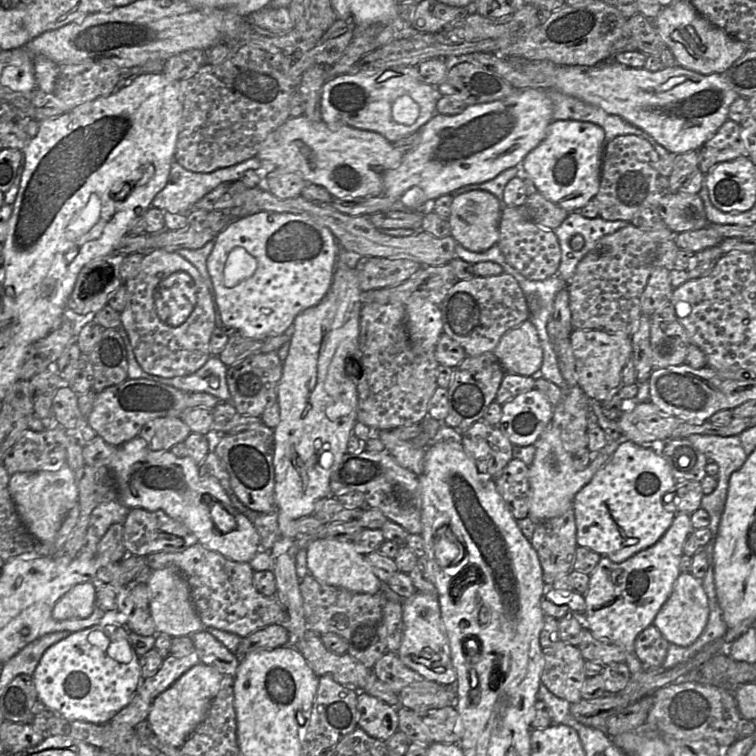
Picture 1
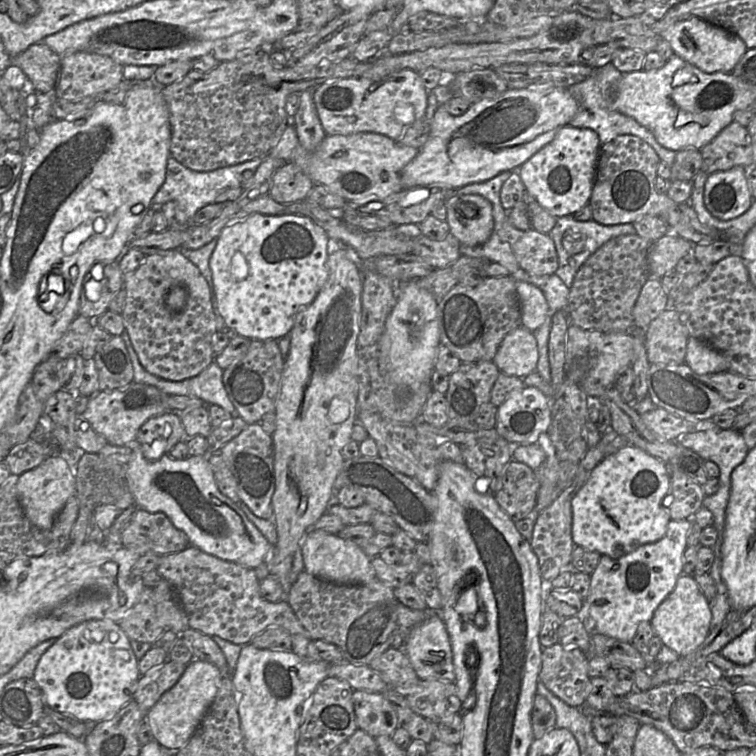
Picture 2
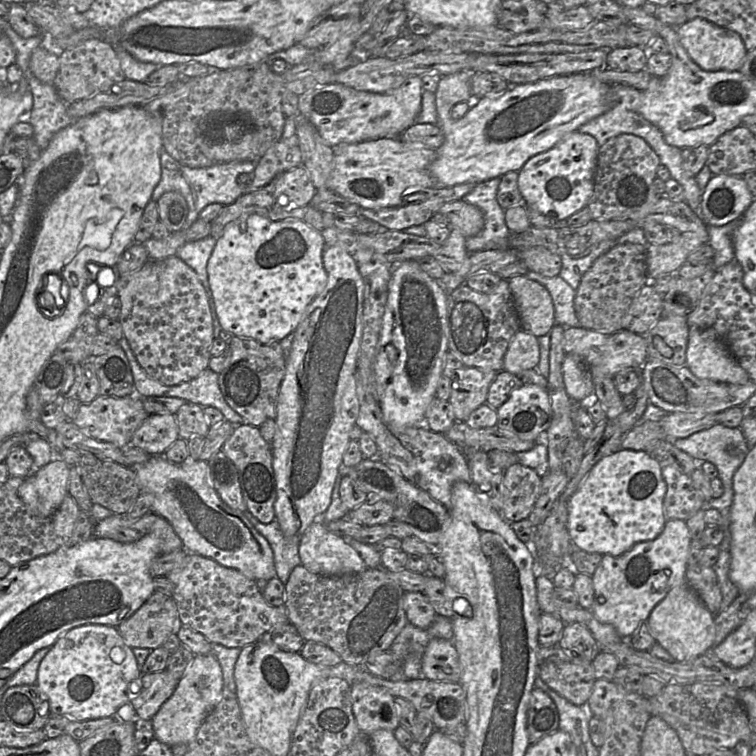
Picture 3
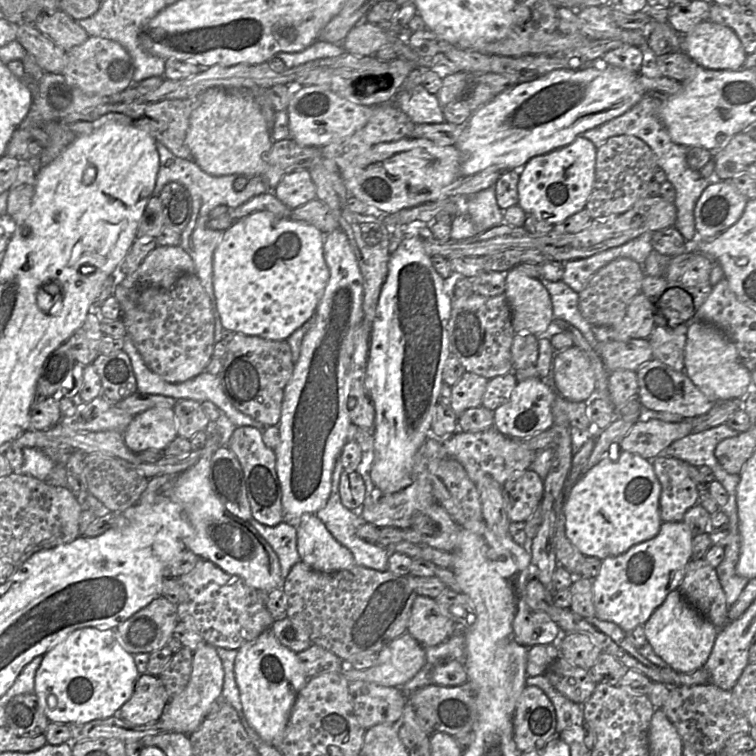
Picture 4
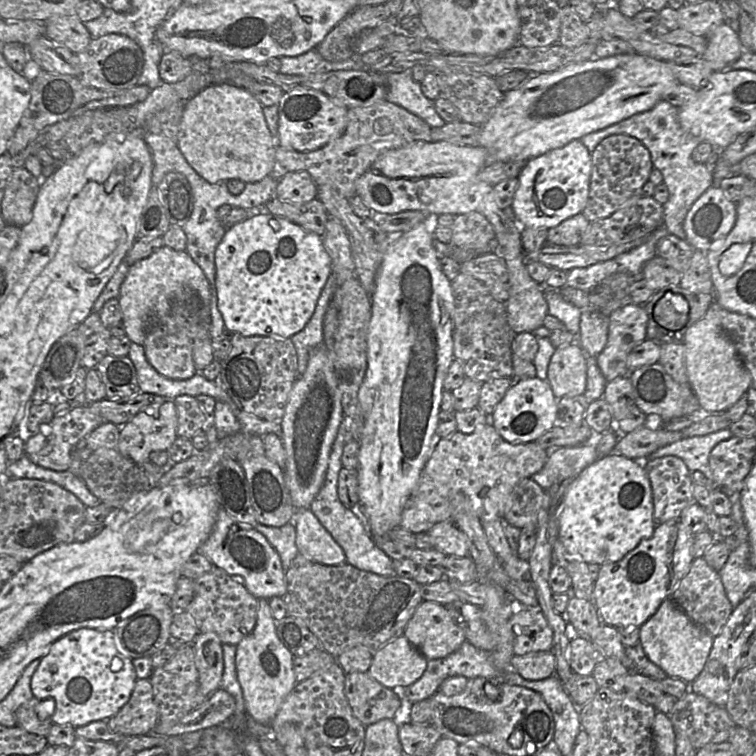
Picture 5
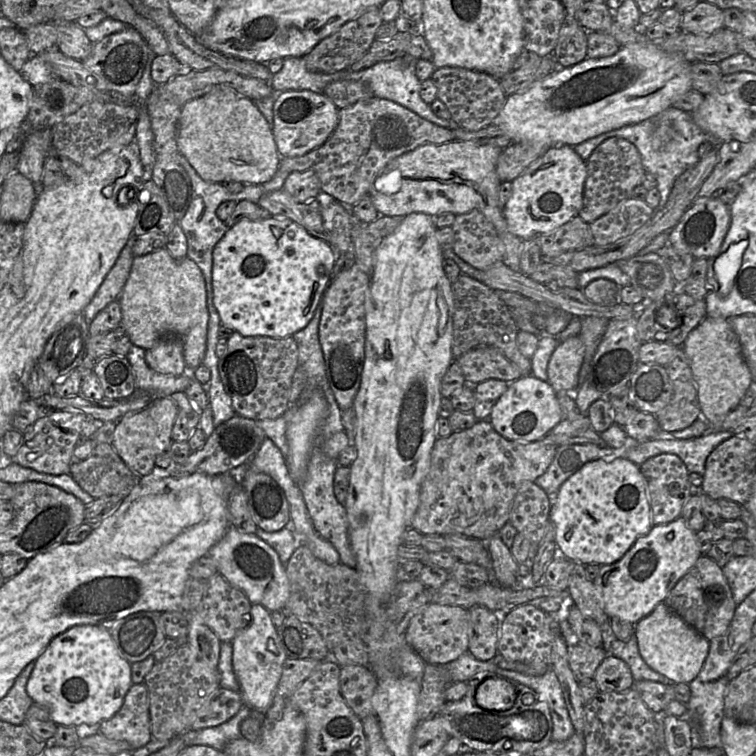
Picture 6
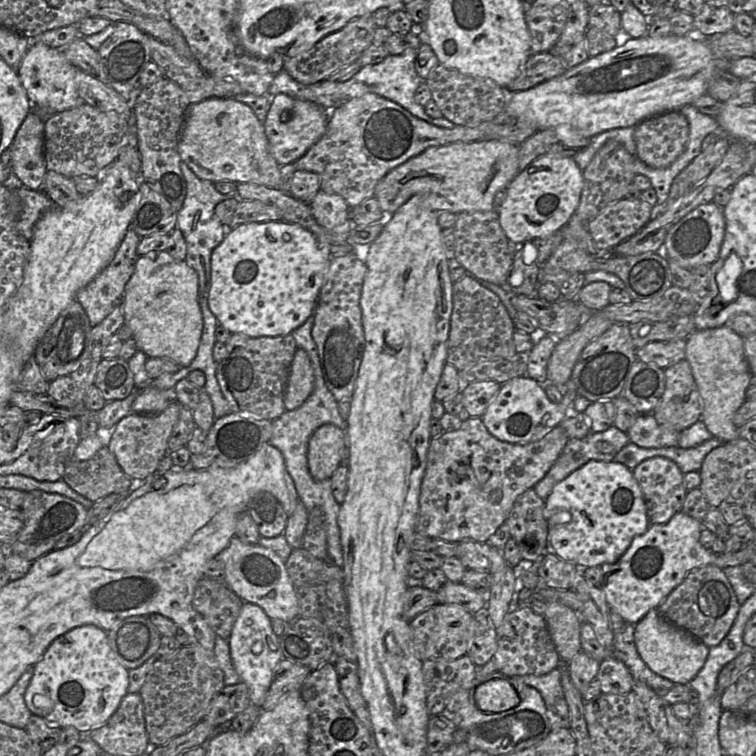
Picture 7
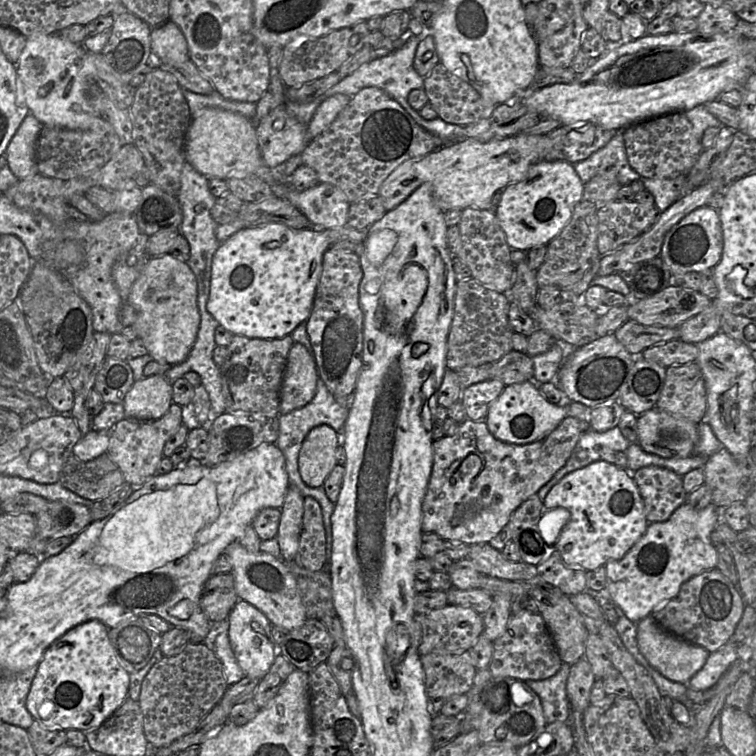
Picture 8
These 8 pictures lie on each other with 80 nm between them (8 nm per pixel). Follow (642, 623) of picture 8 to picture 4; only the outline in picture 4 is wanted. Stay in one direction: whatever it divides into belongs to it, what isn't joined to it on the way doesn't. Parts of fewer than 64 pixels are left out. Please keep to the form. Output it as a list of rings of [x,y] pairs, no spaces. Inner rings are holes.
[[[678,589],[668,593],[643,626],[647,642],[654,652],[670,668],[682,673],[689,673],[704,666],[719,630],[689,604]]]

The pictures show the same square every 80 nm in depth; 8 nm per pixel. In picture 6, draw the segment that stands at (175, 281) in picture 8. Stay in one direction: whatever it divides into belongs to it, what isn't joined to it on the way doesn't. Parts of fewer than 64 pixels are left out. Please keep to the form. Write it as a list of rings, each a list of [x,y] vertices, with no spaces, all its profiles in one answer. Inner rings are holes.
[[[166,248],[134,257],[118,302],[122,311],[121,326],[133,345],[146,351],[164,335],[173,334],[183,342],[187,369],[195,370],[202,365],[207,347],[209,313],[203,274],[194,261],[187,256],[175,259]]]

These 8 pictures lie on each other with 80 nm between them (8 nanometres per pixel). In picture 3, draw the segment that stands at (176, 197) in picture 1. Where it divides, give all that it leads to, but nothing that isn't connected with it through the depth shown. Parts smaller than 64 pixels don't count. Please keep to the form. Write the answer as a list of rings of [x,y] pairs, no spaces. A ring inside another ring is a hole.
[[[163,149],[160,153],[161,179],[155,187],[151,200],[157,202],[166,192],[179,192],[188,204],[188,215],[185,227],[191,226],[199,219],[200,212],[209,204],[219,203],[223,206],[234,203],[246,193],[237,183],[237,178],[242,173],[254,173],[258,162],[229,162],[215,163],[208,168],[189,168],[180,164]]]

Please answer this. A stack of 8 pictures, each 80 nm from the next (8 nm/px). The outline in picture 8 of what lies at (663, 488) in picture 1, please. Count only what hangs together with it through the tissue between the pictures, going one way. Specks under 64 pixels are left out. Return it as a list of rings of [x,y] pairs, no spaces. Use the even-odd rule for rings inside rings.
[[[599,460],[565,475],[550,489],[543,501],[542,515],[545,516],[555,508],[563,508],[570,513],[569,520],[560,529],[553,547],[564,563],[581,567],[585,571],[594,570],[605,566],[610,560],[621,559],[642,537],[647,529],[648,521],[642,497],[632,478],[634,472]]]

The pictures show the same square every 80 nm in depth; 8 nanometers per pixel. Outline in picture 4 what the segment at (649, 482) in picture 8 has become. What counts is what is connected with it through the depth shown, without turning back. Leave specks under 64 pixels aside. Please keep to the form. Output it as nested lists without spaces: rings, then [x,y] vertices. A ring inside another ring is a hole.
[[[656,457],[652,460],[655,475],[661,485],[659,510],[662,522],[681,522],[684,514],[699,503],[699,493],[689,477],[687,464],[672,457]]]

